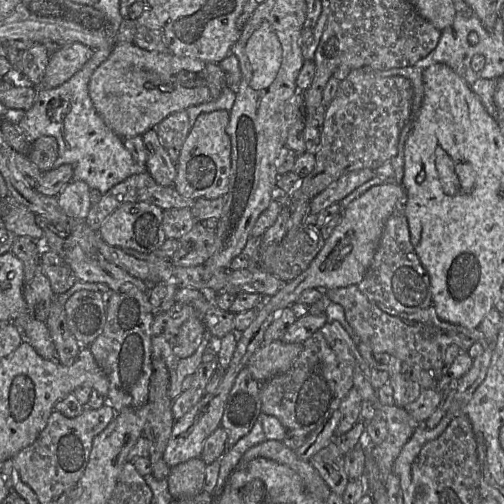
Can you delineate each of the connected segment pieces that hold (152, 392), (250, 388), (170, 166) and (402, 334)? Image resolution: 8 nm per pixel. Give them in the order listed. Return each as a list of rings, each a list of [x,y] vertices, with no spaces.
[[[152,359],[153,373],[149,384],[148,405],[150,413],[144,427],[143,435],[151,442],[149,460],[151,474],[157,480],[167,479],[170,467],[165,463],[163,454],[171,436],[175,419],[172,413],[172,403],[167,393],[169,372],[163,359]]]
[[[245,366],[235,379],[221,419],[222,427],[228,432],[228,448],[232,447],[239,439],[251,431],[260,413],[260,382],[253,378],[249,369]]]
[[[150,129],[142,135],[147,151],[146,168],[155,182],[160,186],[173,187],[177,170],[154,131]]]
[[[357,285],[323,291],[327,301],[344,309],[345,318],[360,341],[376,353],[388,353],[401,362],[427,370],[436,380],[444,374],[444,356],[448,346],[455,344],[461,352],[467,352],[471,345],[484,339],[478,328],[466,328],[440,320],[432,305],[415,313],[397,312],[371,302]]]

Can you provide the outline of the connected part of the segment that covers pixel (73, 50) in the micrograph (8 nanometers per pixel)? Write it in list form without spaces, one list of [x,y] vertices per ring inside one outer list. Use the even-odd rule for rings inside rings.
[[[79,42],[58,48],[51,53],[50,61],[40,86],[56,88],[68,81],[91,58],[94,50]]]

